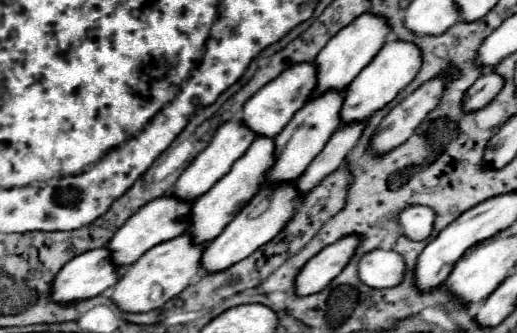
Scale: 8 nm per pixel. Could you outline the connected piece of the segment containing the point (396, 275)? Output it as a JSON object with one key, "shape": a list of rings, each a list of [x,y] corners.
{"shape":[[[373,250],[359,260],[359,278],[371,288],[391,288],[403,280],[405,262],[393,250]]]}

